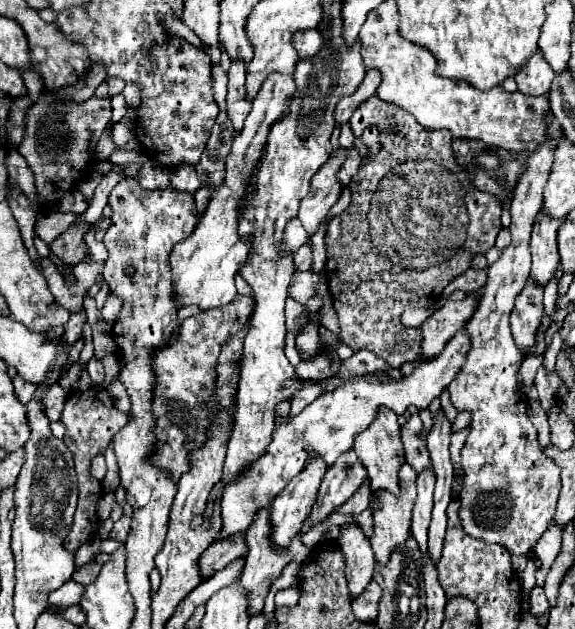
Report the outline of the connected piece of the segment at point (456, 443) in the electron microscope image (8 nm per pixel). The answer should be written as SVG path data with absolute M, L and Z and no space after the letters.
M469 427L461 429L461 431L453 431L453 435L451 435L451 461L453 461L453 467L459 469L459 473L463 473L461 471L461 461L459 461L459 451L465 443L467 435L469 435Z

